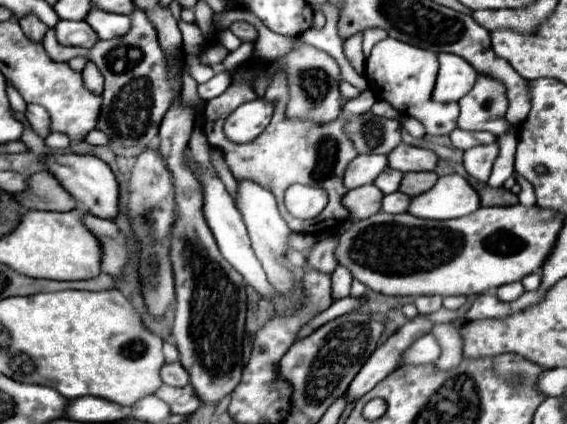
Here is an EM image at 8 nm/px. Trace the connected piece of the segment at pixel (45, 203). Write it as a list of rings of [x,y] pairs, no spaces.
[[[40,171],[38,175],[28,177],[30,189],[26,189],[24,195],[16,195],[16,199],[22,199],[24,207],[40,209],[40,211],[72,211],[76,209],[76,199],[58,183],[58,179],[48,173]]]

